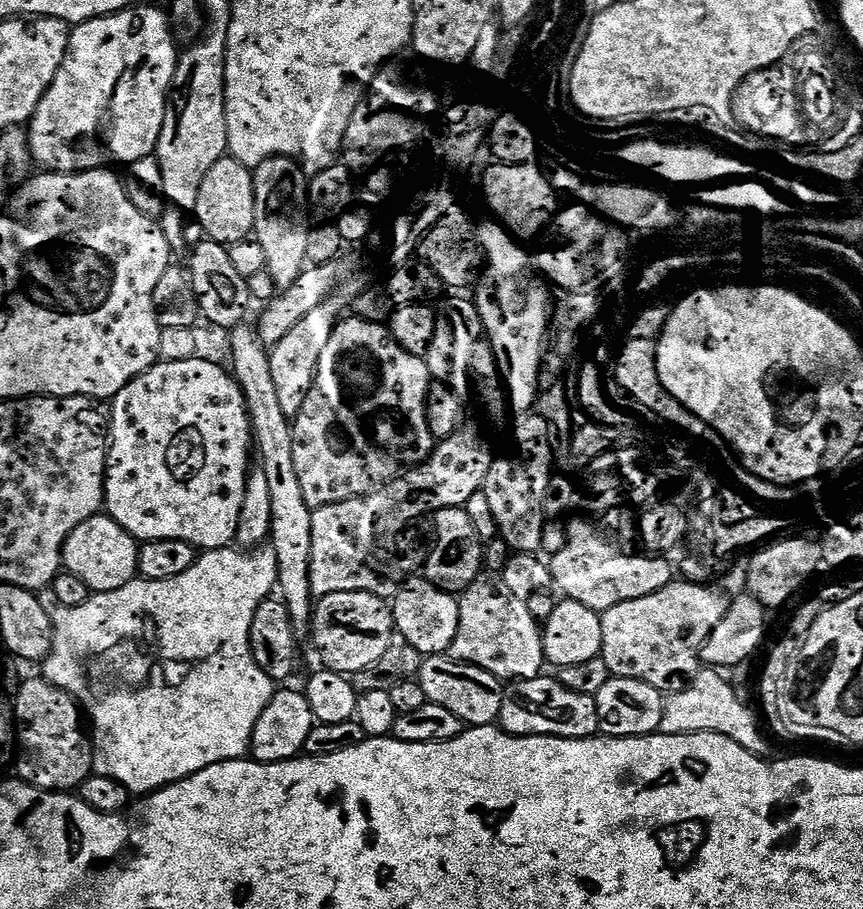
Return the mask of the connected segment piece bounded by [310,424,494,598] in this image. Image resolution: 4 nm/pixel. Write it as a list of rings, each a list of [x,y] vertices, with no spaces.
[[[476,424],[463,428],[464,425],[452,435],[443,437],[423,464],[409,467],[396,479],[379,485],[367,496],[356,496],[353,500],[322,506],[313,511],[310,542],[310,586],[313,597],[329,596],[335,592],[369,592],[381,598],[392,598],[409,577],[423,569],[425,549],[416,545],[414,537],[404,536],[408,527],[415,520],[422,519],[427,512],[435,514],[444,508],[463,508],[470,494],[483,489],[484,479],[494,459],[492,440],[487,430]]]

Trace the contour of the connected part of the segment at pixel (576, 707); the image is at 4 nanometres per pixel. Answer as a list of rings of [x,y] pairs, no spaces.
[[[548,674],[509,683],[504,689],[498,724],[510,736],[557,736],[581,740],[600,732],[596,697],[574,694]]]

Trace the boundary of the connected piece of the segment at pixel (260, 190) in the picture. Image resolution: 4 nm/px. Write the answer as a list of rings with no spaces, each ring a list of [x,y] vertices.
[[[272,156],[253,171],[256,226],[254,239],[266,254],[266,270],[271,274],[277,289],[289,288],[305,267],[306,238],[300,224],[300,203],[306,200],[306,173],[288,156]]]

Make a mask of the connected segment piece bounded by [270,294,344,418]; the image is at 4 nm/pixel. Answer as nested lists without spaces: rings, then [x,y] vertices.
[[[333,294],[314,306],[282,342],[271,345],[270,375],[274,378],[274,391],[278,394],[278,403],[282,406],[282,414],[294,418],[302,410],[302,402],[306,402],[306,394],[310,394],[314,374],[318,370],[318,358],[322,358],[322,350],[326,342],[330,342],[330,334],[338,317],[344,313],[344,300],[340,294]]]

